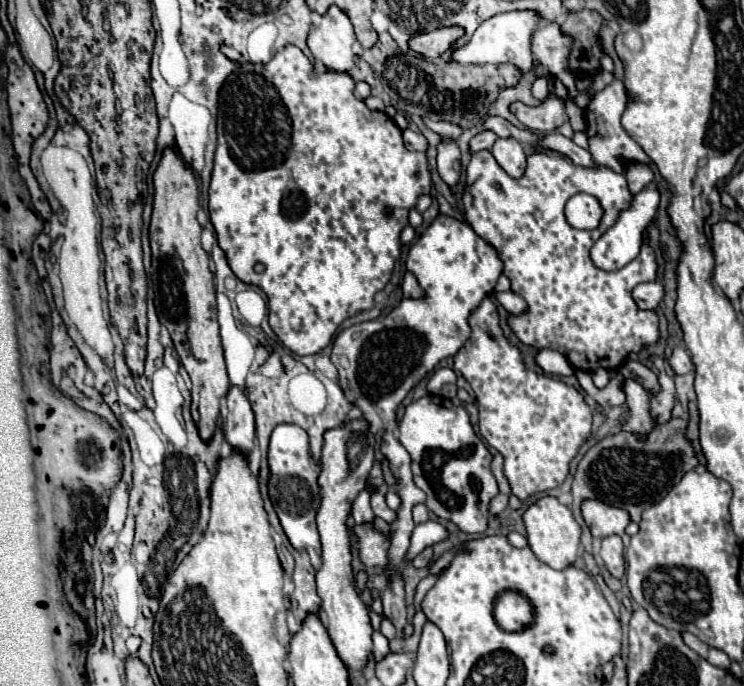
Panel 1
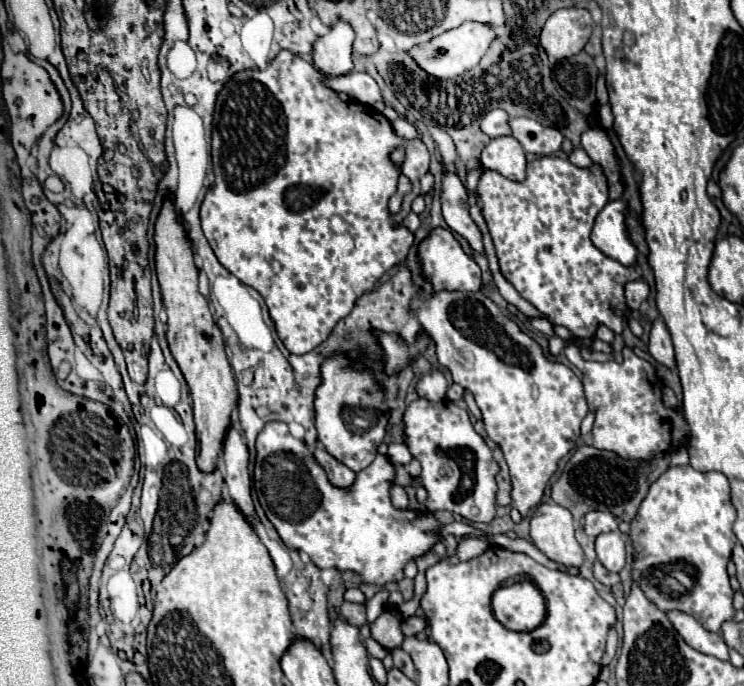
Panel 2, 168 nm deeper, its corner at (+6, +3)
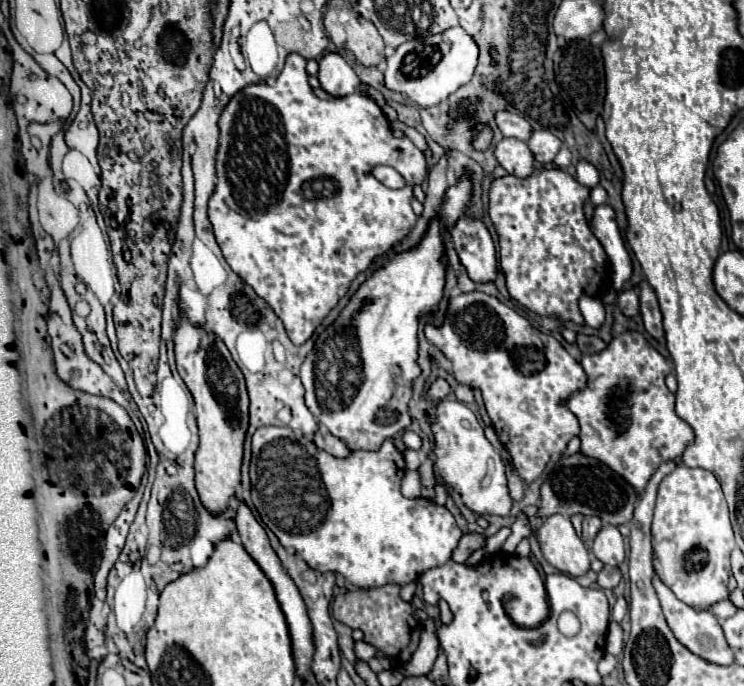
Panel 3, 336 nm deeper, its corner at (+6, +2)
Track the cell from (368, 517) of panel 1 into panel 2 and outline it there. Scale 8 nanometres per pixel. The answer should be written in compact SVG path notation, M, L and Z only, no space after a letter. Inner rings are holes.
M321 444L315 448L315 458L317 458L317 462L325 468L329 480L331 480L335 486L345 488L345 486L353 484L355 472L349 470L347 466L343 466L339 460L335 460L331 454L327 454L327 450L325 450Z

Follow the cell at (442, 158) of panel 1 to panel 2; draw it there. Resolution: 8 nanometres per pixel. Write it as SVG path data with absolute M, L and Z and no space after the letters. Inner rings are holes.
M447 172L441 180L441 202L443 202L443 218L451 232L459 234L467 240L469 248L477 254L483 254L483 236L479 226L473 222L469 214L469 202L467 202L467 190L457 174Z

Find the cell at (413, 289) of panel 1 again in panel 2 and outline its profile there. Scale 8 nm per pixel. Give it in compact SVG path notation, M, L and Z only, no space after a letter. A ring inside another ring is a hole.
M437 292L429 300L421 302L417 308L417 318L423 326L423 332L435 342L439 364L451 372L453 382L473 392L475 402L483 412L487 434L503 450L509 464L513 506L523 518L529 516L529 512L539 506L545 484L557 470L557 462L571 448L575 448L575 442L581 434L579 426L589 412L581 378L569 366L551 360L531 336L521 332L521 328L511 318L503 316L503 312L481 292Z

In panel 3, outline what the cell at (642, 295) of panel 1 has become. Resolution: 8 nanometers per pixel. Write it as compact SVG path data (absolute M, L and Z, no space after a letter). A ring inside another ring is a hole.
M633 289L621 291L619 297L617 297L617 305L627 317L633 317L633 315L639 313L639 295Z

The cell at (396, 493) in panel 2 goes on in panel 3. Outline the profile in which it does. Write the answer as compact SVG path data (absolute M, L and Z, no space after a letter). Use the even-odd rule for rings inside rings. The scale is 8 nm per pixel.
M407 471L405 477L403 477L403 483L401 483L401 493L409 499L417 499L421 493L421 483L419 483L419 473L417 471Z

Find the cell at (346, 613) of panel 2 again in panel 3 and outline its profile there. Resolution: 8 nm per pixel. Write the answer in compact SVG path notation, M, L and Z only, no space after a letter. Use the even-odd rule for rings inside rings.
M383 585L367 591L349 591L347 595L337 595L333 601L333 617L347 627L361 629L365 633L365 641L379 647L381 655L389 659L407 661L411 653L419 645L421 625L413 619L413 605L399 599L399 585Z

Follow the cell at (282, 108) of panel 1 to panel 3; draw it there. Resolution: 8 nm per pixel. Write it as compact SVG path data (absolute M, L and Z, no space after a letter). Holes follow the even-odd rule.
M297 53L287 55L285 59L285 67L279 73L279 77L275 79L273 85L267 85L265 81L259 83L251 83L247 87L243 87L239 93L235 93L231 97L231 101L225 105L221 117L219 117L219 149L217 149L217 187L209 199L209 221L213 225L213 233L215 233L215 241L223 251L225 261L229 263L229 267L247 283L253 287L253 291L265 299L269 303L269 307L275 311L275 315L283 321L285 331L289 335L289 339L295 345L303 345L317 329L317 325L337 307L339 299L349 291L351 281L367 271L371 267L371 263L387 253L389 249L393 249L395 245L399 245L409 231L413 229L413 225L417 223L417 217L411 209L411 199L413 199L413 185L421 185L425 175L427 175L427 161L425 155L413 145L413 141L409 137L393 137L391 133L391 125L389 119L385 117L385 113L369 99L365 99L359 93L341 97L337 101L323 101L319 99L311 85L309 85L309 75L305 71L307 59L303 59ZM377 165L389 165L393 169L397 169L403 179L405 179L405 187L401 189L389 189L383 183L379 183L371 171Z

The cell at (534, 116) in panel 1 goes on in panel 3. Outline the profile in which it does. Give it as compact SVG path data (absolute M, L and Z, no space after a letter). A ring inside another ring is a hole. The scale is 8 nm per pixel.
M497 111L495 125L503 133L503 137L515 137L515 139L527 141L531 135L531 125L523 117L509 111Z

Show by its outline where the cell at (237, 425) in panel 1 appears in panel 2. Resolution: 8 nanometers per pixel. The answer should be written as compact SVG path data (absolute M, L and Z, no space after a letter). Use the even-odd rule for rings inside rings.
M231 428L227 432L225 446L223 446L223 462L225 462L223 480L227 484L227 496L231 498L231 502L235 502L235 506L239 506L239 512L247 518L249 524L255 524L247 460L249 460L247 446L241 442L237 430Z

